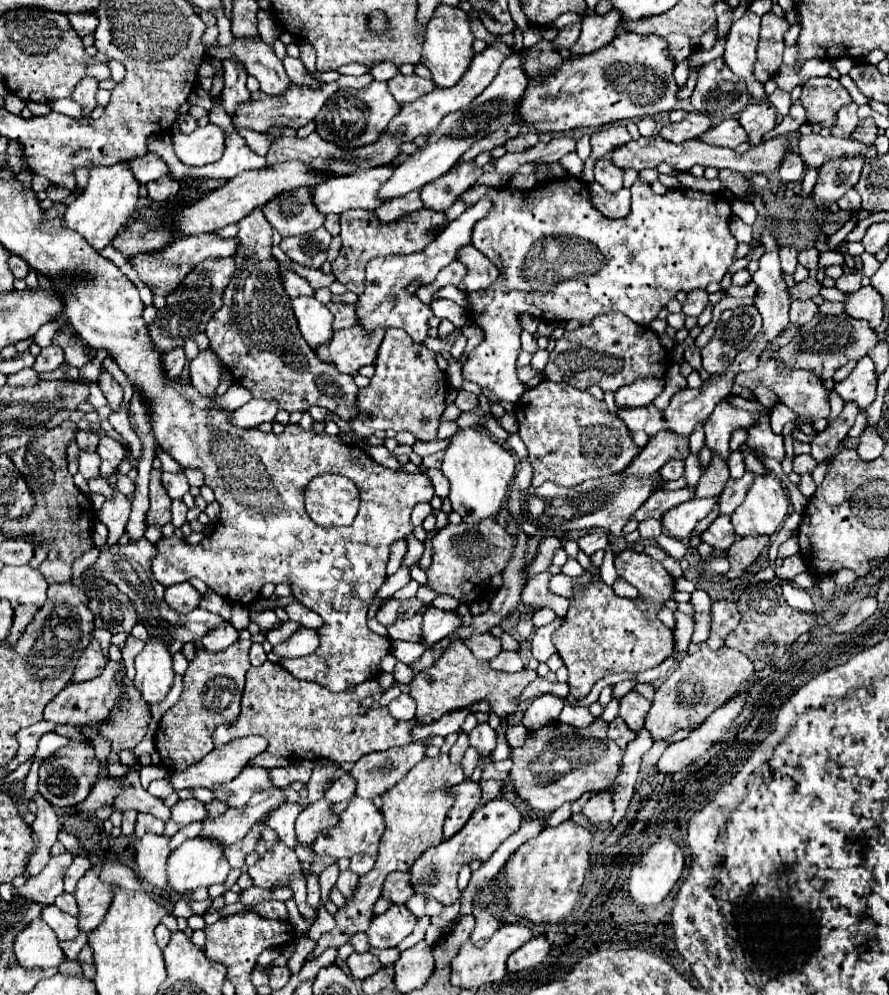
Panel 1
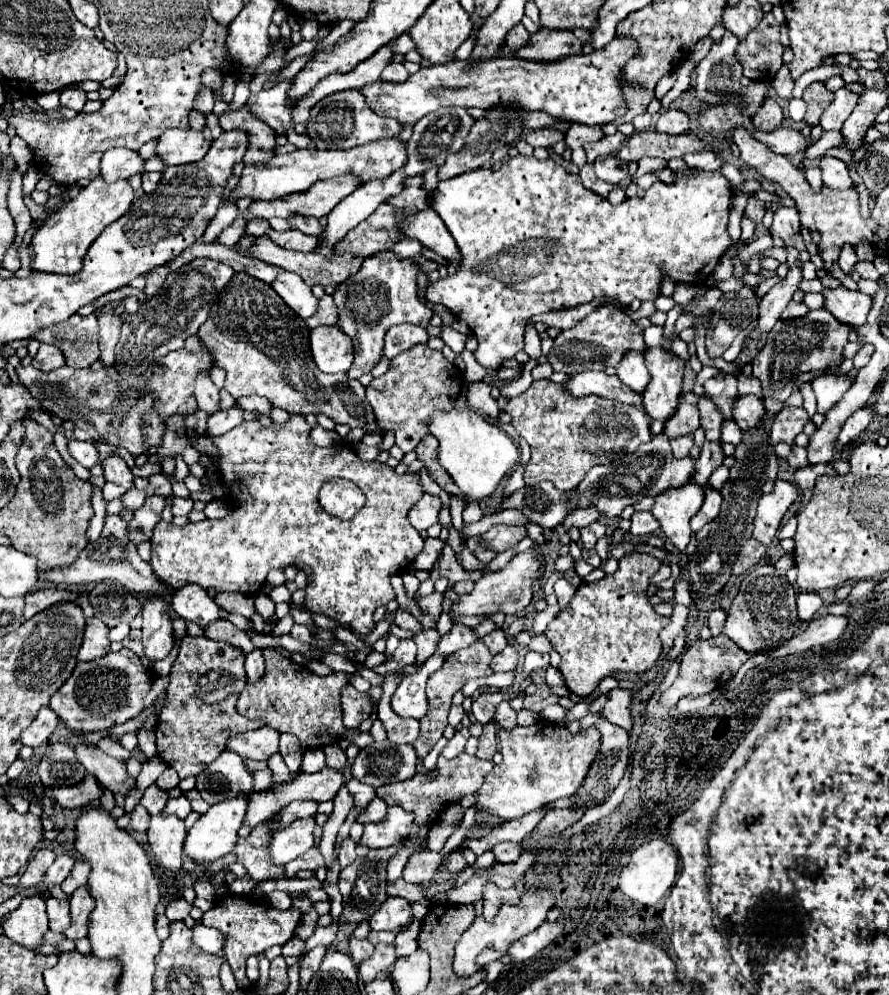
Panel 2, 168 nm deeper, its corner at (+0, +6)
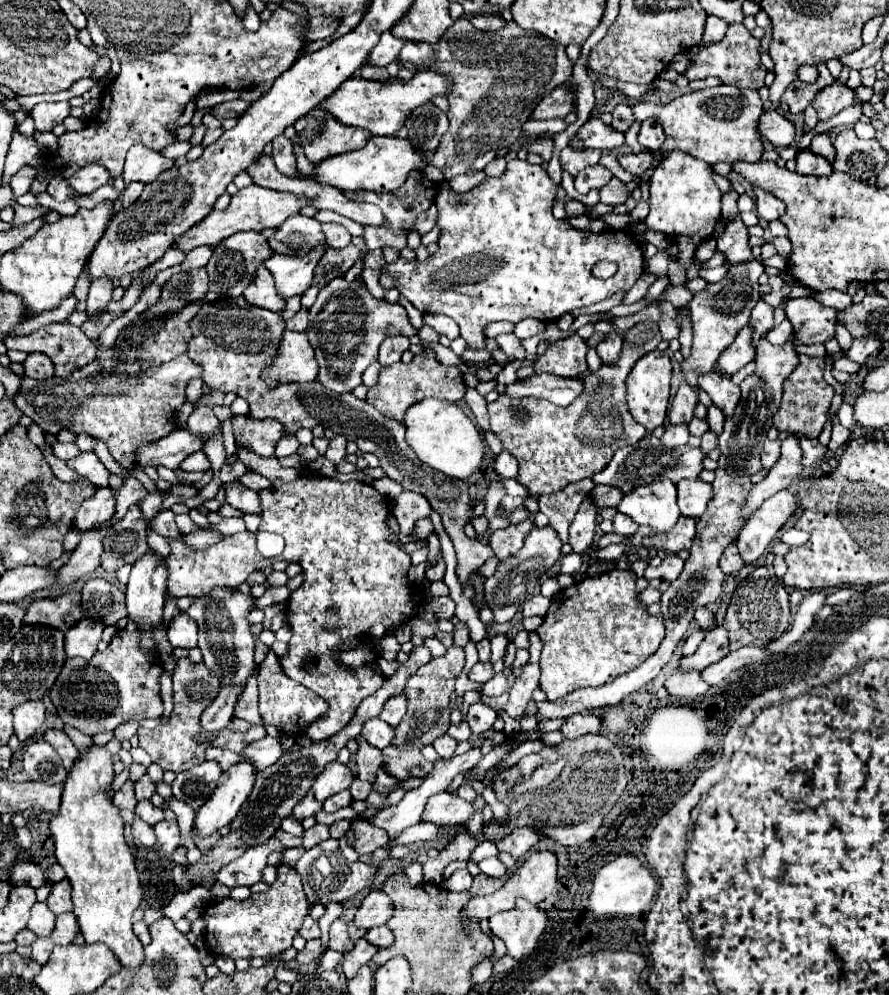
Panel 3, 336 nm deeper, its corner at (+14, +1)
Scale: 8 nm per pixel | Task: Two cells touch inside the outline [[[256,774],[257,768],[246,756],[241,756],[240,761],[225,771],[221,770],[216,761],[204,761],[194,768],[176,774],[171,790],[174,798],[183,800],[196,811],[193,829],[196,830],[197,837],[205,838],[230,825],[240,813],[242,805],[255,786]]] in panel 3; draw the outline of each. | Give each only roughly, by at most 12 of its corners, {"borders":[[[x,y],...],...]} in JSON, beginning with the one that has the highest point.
{"borders":[[[246,756],[221,773],[196,811],[197,837],[215,835],[240,813],[257,768]],[[204,761],[176,774],[173,797],[198,811],[222,772]]]}

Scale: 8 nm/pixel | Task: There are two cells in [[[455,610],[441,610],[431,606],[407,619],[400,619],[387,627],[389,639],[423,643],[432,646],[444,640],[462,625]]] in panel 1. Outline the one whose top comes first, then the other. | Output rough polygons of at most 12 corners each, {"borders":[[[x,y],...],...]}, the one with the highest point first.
{"borders":[[[423,609],[425,646],[444,640],[461,627],[455,610]],[[422,611],[387,627],[389,639],[424,644]]]}

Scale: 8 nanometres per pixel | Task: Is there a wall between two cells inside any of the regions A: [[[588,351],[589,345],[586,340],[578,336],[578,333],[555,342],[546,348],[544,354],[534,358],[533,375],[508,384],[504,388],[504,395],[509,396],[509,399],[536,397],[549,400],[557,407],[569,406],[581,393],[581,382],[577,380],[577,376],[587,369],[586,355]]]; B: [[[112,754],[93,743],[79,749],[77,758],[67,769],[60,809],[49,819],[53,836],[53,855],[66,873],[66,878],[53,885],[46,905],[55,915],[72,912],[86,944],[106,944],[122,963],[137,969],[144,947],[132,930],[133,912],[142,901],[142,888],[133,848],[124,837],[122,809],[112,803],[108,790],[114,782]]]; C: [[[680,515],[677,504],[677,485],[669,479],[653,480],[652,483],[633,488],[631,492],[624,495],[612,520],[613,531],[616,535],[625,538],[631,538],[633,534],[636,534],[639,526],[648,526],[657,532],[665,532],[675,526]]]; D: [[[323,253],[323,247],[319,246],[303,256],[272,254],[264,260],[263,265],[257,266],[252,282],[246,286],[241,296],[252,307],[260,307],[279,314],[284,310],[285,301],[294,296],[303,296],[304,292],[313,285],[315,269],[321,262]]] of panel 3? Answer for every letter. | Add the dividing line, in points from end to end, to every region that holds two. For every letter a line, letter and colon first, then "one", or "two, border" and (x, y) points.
A: two, border (534, 373), (548, 373), (576, 378)
B: two, border (65, 879), (70, 887), (72, 911)
C: two, border (617, 511), (619, 510), (631, 517), (639, 525)
D: two, border (262, 265), (271, 273), (275, 292), (285, 300)

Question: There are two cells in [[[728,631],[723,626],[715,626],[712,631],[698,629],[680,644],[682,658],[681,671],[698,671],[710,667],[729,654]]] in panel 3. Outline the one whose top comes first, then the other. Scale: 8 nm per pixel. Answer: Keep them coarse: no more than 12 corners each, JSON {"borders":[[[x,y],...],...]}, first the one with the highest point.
{"borders":[[[723,626],[707,630],[694,654],[681,671],[699,673],[729,654]],[[698,629],[680,644],[682,657],[691,656],[705,632]]]}

